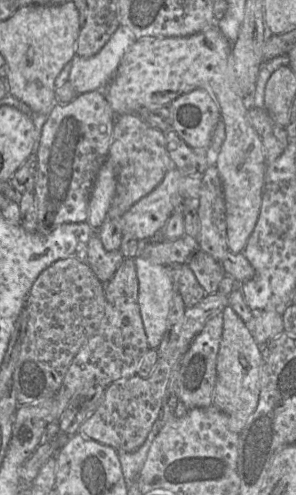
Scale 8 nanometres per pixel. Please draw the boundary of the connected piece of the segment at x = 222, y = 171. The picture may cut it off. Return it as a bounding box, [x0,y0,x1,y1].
[104,24,267,254]

